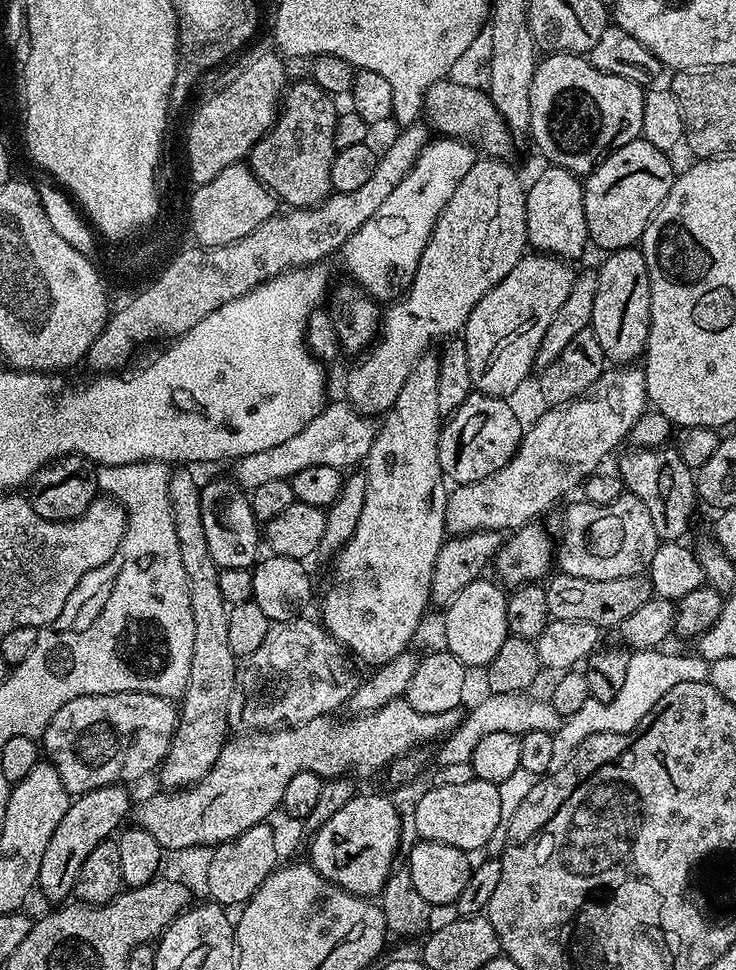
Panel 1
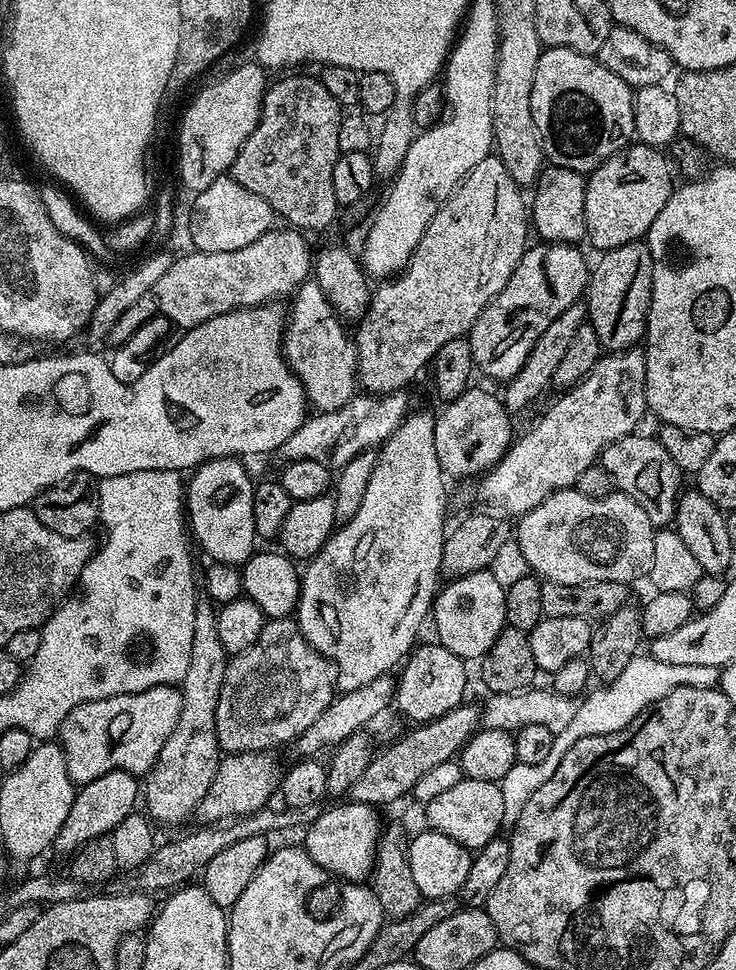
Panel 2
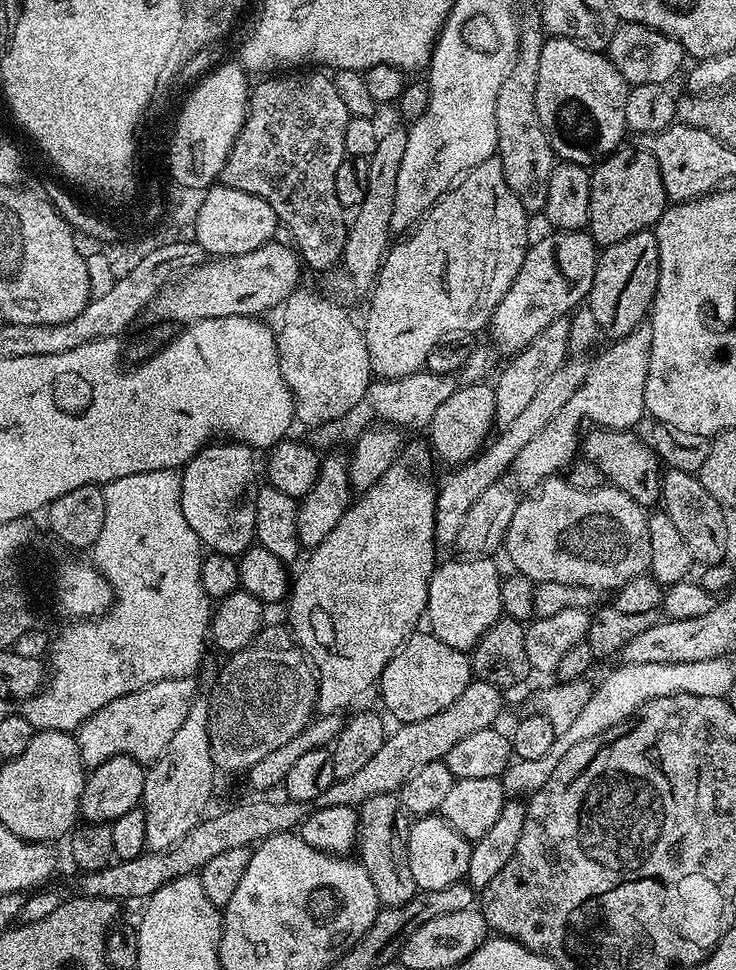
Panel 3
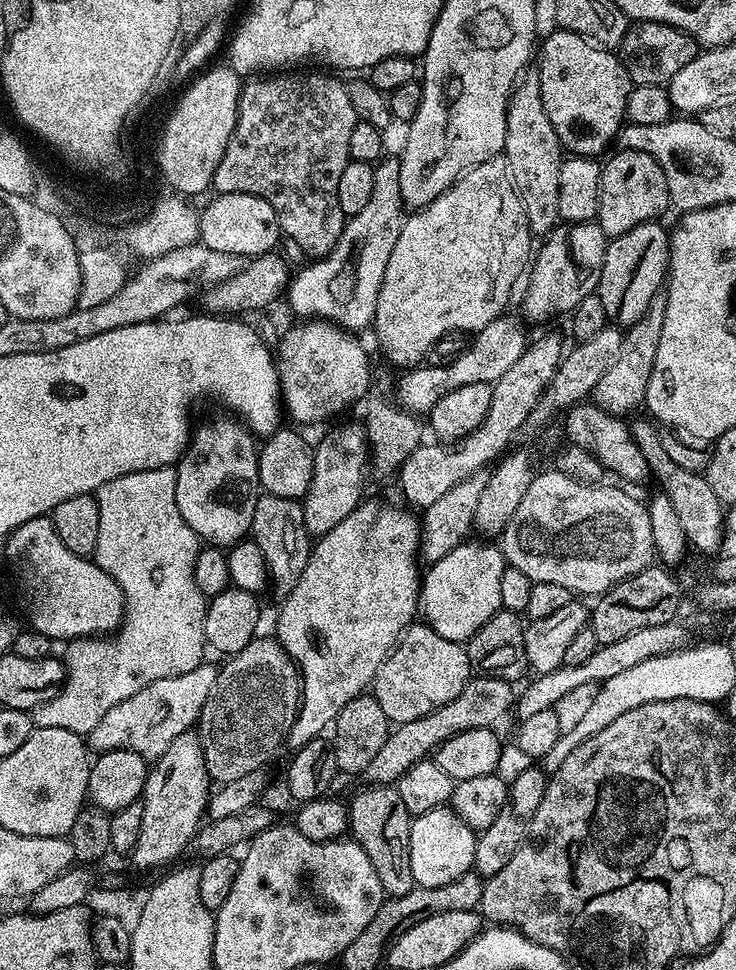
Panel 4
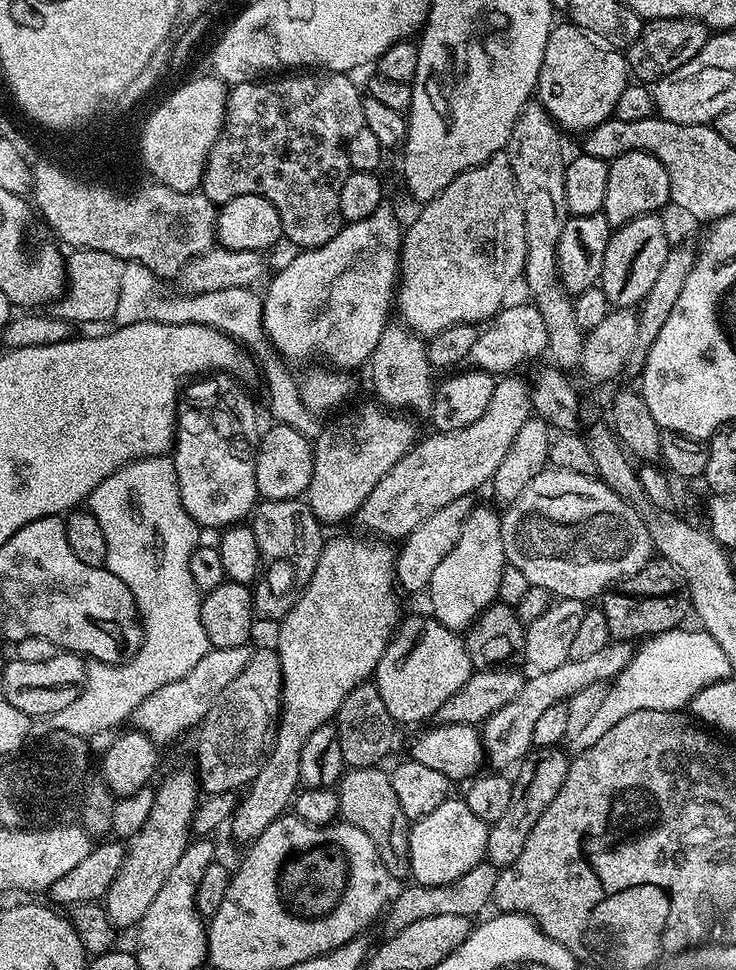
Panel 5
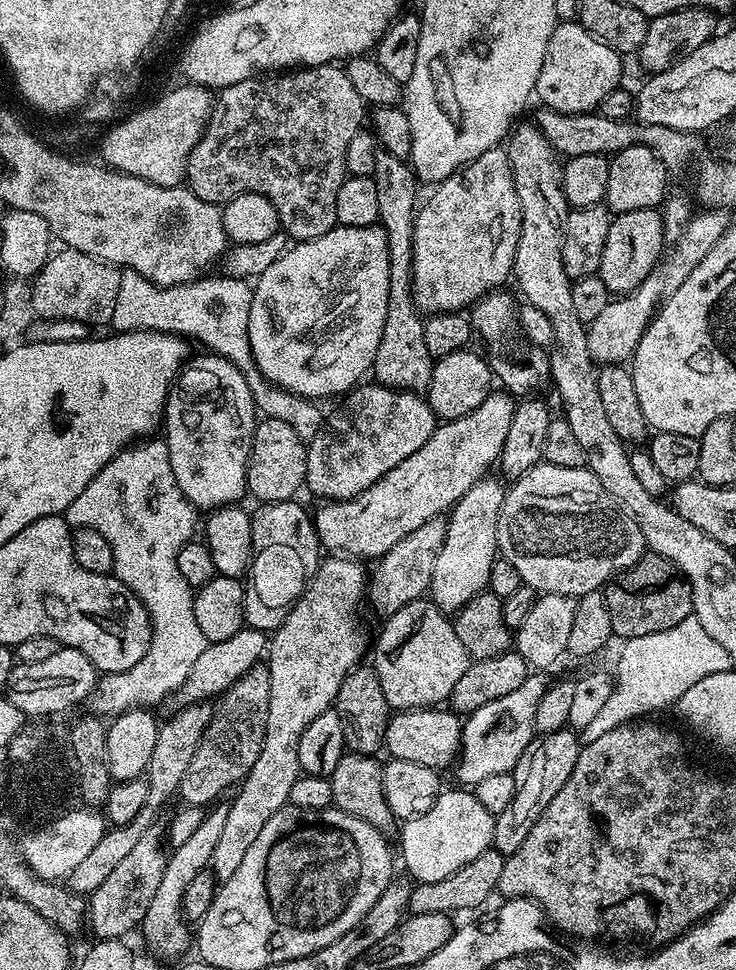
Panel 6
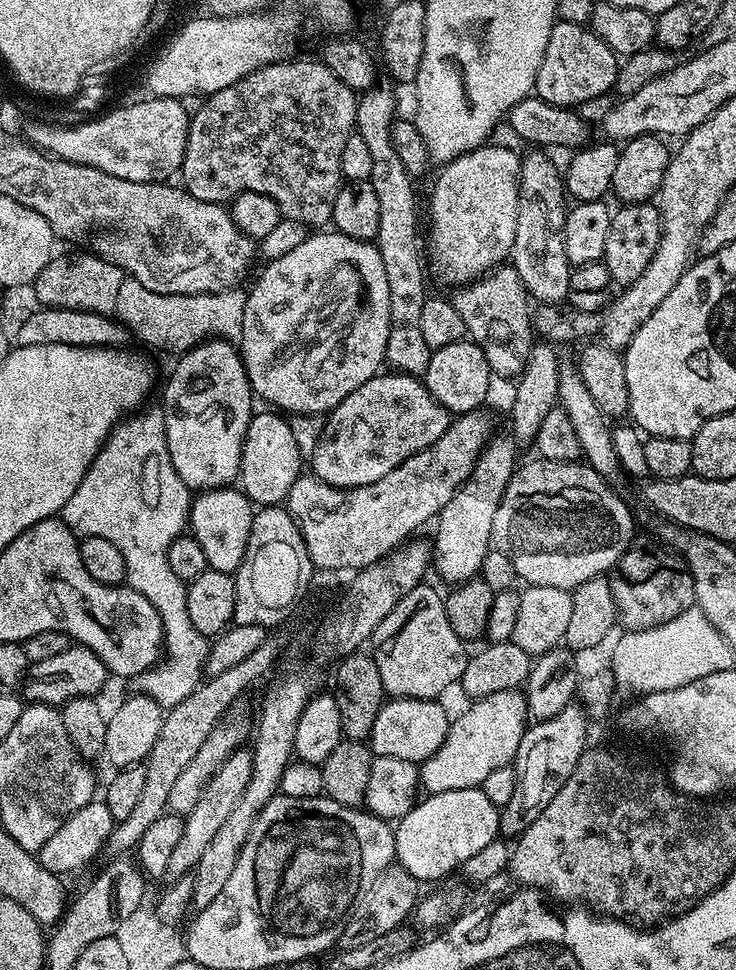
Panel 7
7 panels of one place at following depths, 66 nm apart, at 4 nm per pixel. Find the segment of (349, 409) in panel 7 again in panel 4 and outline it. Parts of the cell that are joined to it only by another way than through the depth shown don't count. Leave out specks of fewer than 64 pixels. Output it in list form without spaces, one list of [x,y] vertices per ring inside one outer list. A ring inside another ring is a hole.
[[[344,424],[336,428],[324,444],[316,444],[312,457],[314,458],[314,474],[306,494],[302,498],[304,506],[304,525],[309,537],[324,536],[346,514],[350,514],[362,502],[364,492],[364,472],[366,461],[369,459],[368,434],[363,427],[356,424]]]

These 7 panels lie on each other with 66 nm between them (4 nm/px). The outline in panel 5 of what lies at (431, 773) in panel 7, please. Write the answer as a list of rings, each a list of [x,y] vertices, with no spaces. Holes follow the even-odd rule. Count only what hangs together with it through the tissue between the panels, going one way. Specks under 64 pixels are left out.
[[[610,642],[590,657],[567,660],[554,670],[529,675],[524,681],[522,690],[519,690],[518,696],[498,709],[496,713],[490,714],[482,724],[484,755],[487,763],[489,765],[492,763],[496,767],[493,769],[504,770],[507,764],[515,765],[523,760],[533,747],[534,722],[538,722],[538,717],[543,711],[548,710],[554,704],[571,700],[574,694],[578,694],[586,686],[607,685],[615,681],[617,674],[630,662],[633,651],[631,643]]]

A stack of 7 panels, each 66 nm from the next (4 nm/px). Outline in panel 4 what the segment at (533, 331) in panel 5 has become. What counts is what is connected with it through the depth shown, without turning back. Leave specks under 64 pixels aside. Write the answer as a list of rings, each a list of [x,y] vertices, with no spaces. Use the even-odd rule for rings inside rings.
[[[501,316],[487,324],[483,333],[473,340],[476,341],[473,344],[471,341],[459,351],[452,362],[416,366],[407,371],[396,392],[397,398],[401,400],[397,401],[413,414],[428,414],[434,406],[438,406],[438,398],[444,398],[450,390],[473,385],[474,382],[493,385],[498,378],[502,378],[502,374],[506,374],[506,370],[510,370],[510,366],[514,366],[514,362],[518,362],[518,358],[522,358],[529,346],[530,336],[516,326],[512,319]]]

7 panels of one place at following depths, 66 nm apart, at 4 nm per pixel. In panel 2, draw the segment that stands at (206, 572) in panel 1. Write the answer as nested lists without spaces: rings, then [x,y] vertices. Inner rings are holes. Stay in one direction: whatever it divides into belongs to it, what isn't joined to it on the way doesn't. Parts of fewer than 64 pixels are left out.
[[[197,599],[190,666],[186,666],[186,678],[180,688],[182,714],[178,714],[178,722],[170,738],[166,738],[166,746],[162,746],[142,784],[142,800],[148,803],[147,815],[157,825],[180,824],[188,815],[191,817],[195,813],[202,798],[210,790],[210,782],[214,782],[222,759],[216,733],[216,711],[230,653],[222,646],[222,638],[218,638],[216,614],[217,609],[211,600]]]

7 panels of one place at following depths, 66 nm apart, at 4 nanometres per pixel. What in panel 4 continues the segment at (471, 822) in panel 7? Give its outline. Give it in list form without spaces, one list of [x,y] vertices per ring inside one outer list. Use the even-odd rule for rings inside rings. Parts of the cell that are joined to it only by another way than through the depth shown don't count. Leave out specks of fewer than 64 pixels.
[[[451,807],[435,808],[415,817],[410,830],[410,870],[422,887],[446,886],[473,871],[477,833]]]

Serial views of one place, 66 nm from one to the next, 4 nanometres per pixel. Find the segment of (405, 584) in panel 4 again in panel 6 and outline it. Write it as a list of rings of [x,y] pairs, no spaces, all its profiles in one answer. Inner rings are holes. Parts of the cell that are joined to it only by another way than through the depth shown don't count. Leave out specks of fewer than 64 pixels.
[[[329,555],[321,559],[320,566],[315,576],[308,581],[308,586],[300,596],[290,614],[280,623],[279,628],[271,633],[270,643],[266,649],[266,667],[270,674],[270,698],[266,710],[266,730],[262,738],[262,746],[258,750],[258,759],[254,766],[244,775],[235,789],[236,797],[232,804],[227,805],[228,813],[226,822],[222,825],[222,835],[214,845],[214,854],[210,871],[217,881],[228,880],[238,870],[246,850],[250,850],[254,838],[278,814],[278,810],[288,803],[290,786],[301,776],[300,763],[298,762],[298,742],[302,738],[302,730],[318,718],[328,708],[336,703],[336,695],[344,681],[344,675],[365,659],[364,632],[360,629],[360,603],[366,600],[366,570],[365,565],[355,558],[347,556]]]

